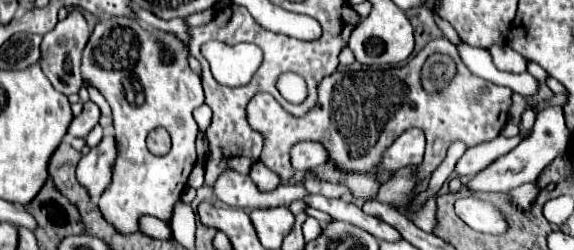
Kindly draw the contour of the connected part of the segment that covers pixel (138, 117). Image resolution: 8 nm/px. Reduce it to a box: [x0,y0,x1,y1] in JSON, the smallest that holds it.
[80,16,204,234]

